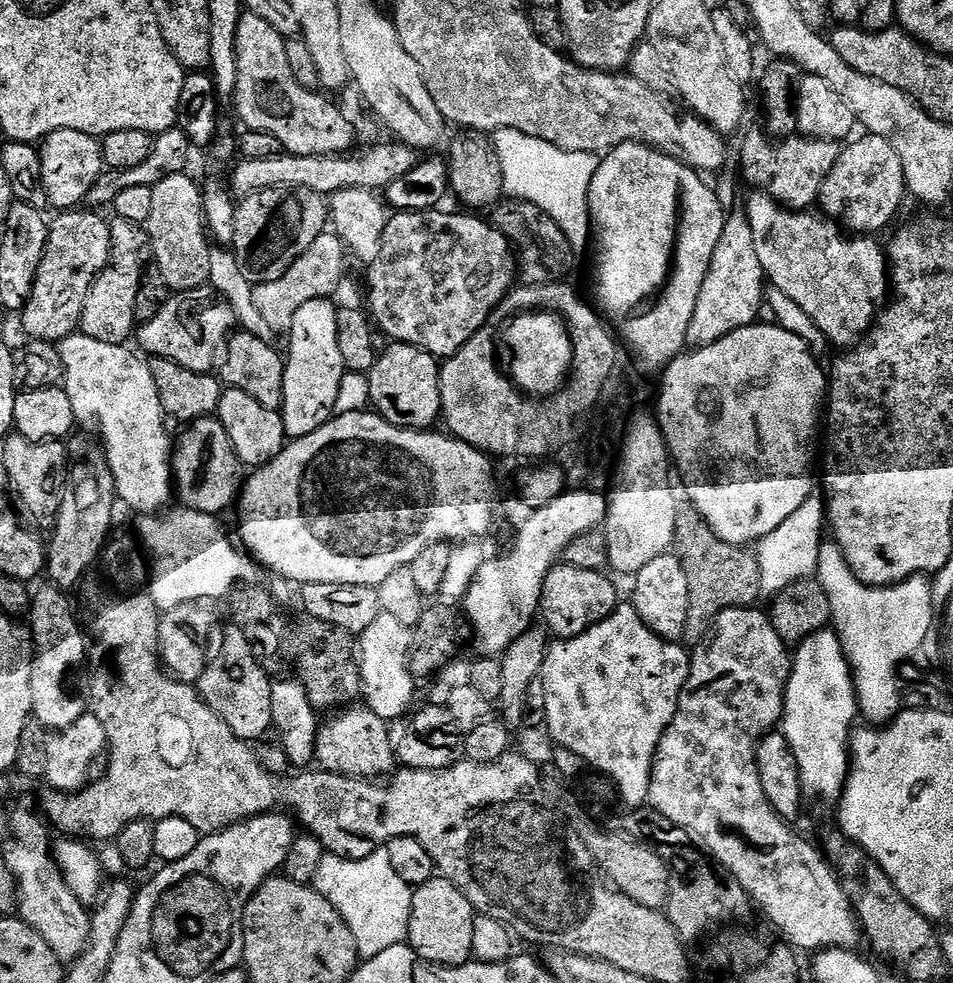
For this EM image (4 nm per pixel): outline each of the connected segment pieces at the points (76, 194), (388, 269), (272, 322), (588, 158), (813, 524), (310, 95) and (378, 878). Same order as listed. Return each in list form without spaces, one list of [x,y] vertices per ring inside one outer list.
[[[54,130],[39,145],[42,158],[42,180],[49,205],[56,210],[76,210],[87,201],[94,182],[104,175],[106,165],[101,141],[78,130]]]
[[[397,211],[389,215],[382,246],[378,246],[378,258],[366,268],[366,308],[375,327],[380,327],[389,341],[409,344],[437,358],[447,358],[462,350],[476,331],[489,323],[488,315],[503,305],[504,296],[514,286],[518,272],[513,249],[495,224],[487,219],[479,220],[476,214],[463,216],[460,212],[442,211]]]
[[[327,230],[314,240],[286,272],[282,273],[280,279],[255,283],[254,302],[273,333],[287,333],[298,308],[305,302],[333,297],[342,282],[345,262],[348,262],[348,256],[344,244],[335,233]]]
[[[503,128],[494,133],[505,193],[517,200],[525,200],[538,206],[562,230],[573,253],[580,252],[590,244],[590,217],[588,197],[584,188],[590,190],[590,182],[596,173],[597,157],[590,152],[564,152],[558,146],[542,138],[530,138],[518,130]]]
[[[814,494],[802,504],[781,526],[763,537],[756,546],[756,561],[762,581],[761,593],[773,596],[796,581],[809,579],[816,572],[824,538],[820,536],[826,524],[826,505]]]
[[[245,11],[241,15],[236,35],[238,82],[234,101],[243,124],[264,136],[278,138],[283,151],[298,157],[341,155],[351,151],[356,138],[351,122],[327,95],[308,90],[294,78],[287,61],[286,43],[258,14]]]
[[[387,847],[361,860],[344,860],[325,854],[318,866],[314,887],[338,914],[342,914],[342,922],[350,926],[361,961],[378,958],[382,950],[390,950],[390,946],[407,941],[414,889],[398,878]]]

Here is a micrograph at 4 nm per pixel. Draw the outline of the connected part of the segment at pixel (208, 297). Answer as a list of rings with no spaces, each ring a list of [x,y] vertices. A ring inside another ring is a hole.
[[[208,286],[178,292],[169,297],[144,325],[139,325],[139,351],[149,352],[149,357],[158,360],[178,362],[178,366],[186,366],[186,370],[212,372],[212,363],[216,364],[218,360],[216,351],[225,347],[226,341],[237,327],[234,310],[230,310],[226,301],[214,298],[213,289]]]

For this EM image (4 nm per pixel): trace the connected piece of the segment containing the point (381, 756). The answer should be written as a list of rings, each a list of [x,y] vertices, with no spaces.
[[[353,705],[354,708],[345,709],[346,712],[340,716],[321,723],[316,736],[315,761],[321,771],[336,772],[340,776],[380,778],[391,773],[397,765],[395,743],[393,737],[390,738],[387,721],[365,705],[358,705]]]

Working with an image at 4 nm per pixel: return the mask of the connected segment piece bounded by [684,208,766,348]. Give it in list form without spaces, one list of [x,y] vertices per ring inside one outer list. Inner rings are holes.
[[[740,208],[725,217],[722,234],[714,248],[710,269],[698,292],[693,317],[684,335],[685,343],[692,348],[712,345],[734,330],[745,328],[759,319],[759,312],[766,289],[766,277],[758,254],[755,253],[753,231],[748,214]]]

